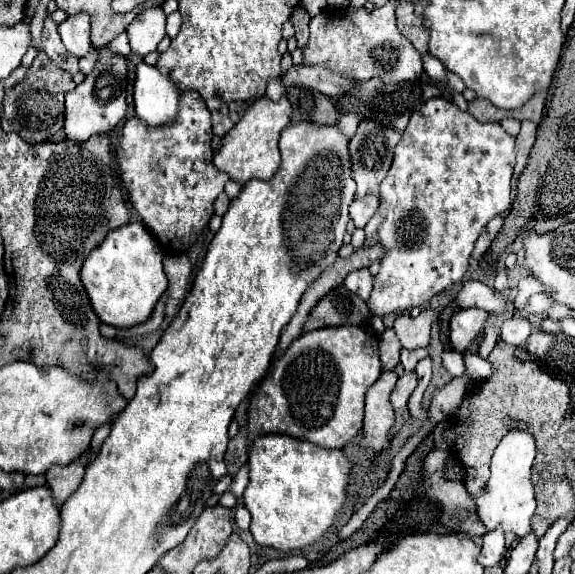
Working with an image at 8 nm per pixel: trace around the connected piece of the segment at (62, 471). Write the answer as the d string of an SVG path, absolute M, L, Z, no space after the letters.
M82 453L78 461L72 461L70 465L52 465L46 473L46 485L52 489L54 499L62 505L82 483L84 471L88 467L88 455Z

